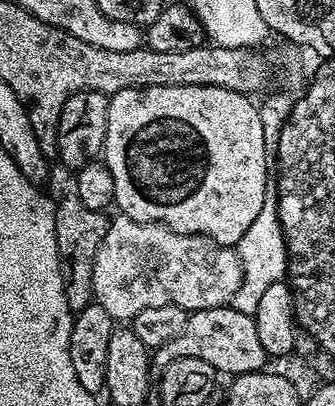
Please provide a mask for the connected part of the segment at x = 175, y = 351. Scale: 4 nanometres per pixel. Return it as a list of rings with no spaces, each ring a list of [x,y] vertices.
[[[231,305],[202,309],[189,314],[184,334],[174,337],[166,345],[155,348],[154,363],[162,369],[170,361],[182,357],[198,357],[212,367],[229,371],[229,376],[248,375],[251,371],[263,371],[270,356],[262,349],[262,340],[258,338],[256,320],[249,312],[239,311]]]

